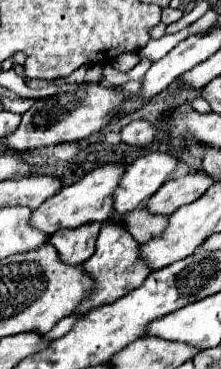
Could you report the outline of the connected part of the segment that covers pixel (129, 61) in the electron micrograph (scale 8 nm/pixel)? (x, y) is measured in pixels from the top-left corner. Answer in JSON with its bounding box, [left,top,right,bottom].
[111,54,139,72]

